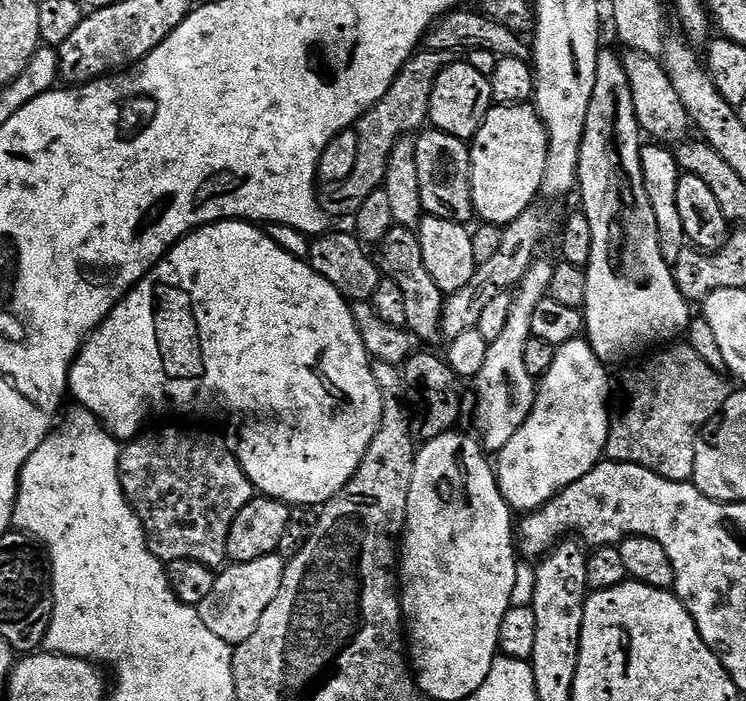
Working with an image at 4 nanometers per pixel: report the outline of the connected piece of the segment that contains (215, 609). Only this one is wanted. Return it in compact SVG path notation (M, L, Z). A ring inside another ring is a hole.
M273 554L266 558L254 558L254 562L225 567L217 575L214 590L206 598L206 602L198 605L202 622L206 622L210 634L218 634L222 642L233 646L246 642L246 638L250 638L250 634L258 630L258 622L261 621L262 614L266 614L266 606L270 606L270 602L278 598L285 563L283 556Z

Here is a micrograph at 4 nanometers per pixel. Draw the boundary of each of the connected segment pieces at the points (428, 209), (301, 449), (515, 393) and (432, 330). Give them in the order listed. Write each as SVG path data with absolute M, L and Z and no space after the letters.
M424 130L415 137L418 190L422 190L425 213L465 226L474 220L472 197L472 154L469 145L445 132Z
M219 220L216 224L206 224L190 235L183 236L119 304L112 306L108 317L81 346L68 375L68 391L79 407L94 414L100 427L120 442L134 440L141 435L145 427L143 424L152 415L197 416L204 420L215 414L216 400L228 400L234 411L244 415L240 445L235 445L234 451L240 457L240 464L250 478L253 489L289 506L323 506L348 485L350 478L354 478L374 434L378 434L386 397L372 373L373 363L366 346L362 346L352 304L344 299L335 286L326 282L322 274L315 272L308 260L299 260L294 258L294 254L286 254L286 250L282 250L282 246L272 241L267 231L255 223L247 220Z
M537 259L520 279L515 293L510 318L503 327L503 333L486 350L486 362L482 370L474 377L476 384L476 428L485 453L498 454L518 434L522 422L532 413L538 391L537 381L526 370L526 342L531 340L532 319L538 302L548 296L548 287L552 277L553 261Z
M393 226L378 245L380 271L387 279L398 282L406 301L406 327L413 332L417 341L441 339L444 326L444 301L446 294L438 290L426 262L422 262L422 246L419 235L413 229Z

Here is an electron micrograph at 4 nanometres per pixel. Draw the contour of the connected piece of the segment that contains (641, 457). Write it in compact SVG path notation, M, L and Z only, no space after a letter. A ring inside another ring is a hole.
M676 342L663 350L653 351L648 358L624 380L628 405L617 420L615 417L611 421L607 459L642 466L674 482L691 481L696 445L702 436L700 431L724 411L730 387L723 380L725 377L711 369L687 342Z

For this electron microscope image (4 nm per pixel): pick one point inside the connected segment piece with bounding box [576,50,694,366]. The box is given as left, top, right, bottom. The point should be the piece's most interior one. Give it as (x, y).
(632, 302)

